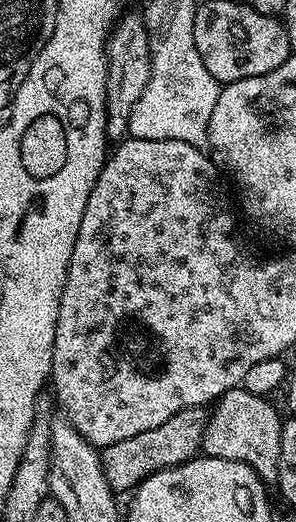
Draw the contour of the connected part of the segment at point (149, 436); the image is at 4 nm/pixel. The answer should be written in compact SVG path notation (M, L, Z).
M207 406L182 409L182 413L174 413L174 417L162 421L162 425L157 425L154 429L146 429L146 433L126 437L126 441L114 441L114 445L103 448L100 451L100 465L113 492L131 492L148 475L158 473L162 469L177 467L197 458L201 454L200 446L202 437L206 433L209 414Z

